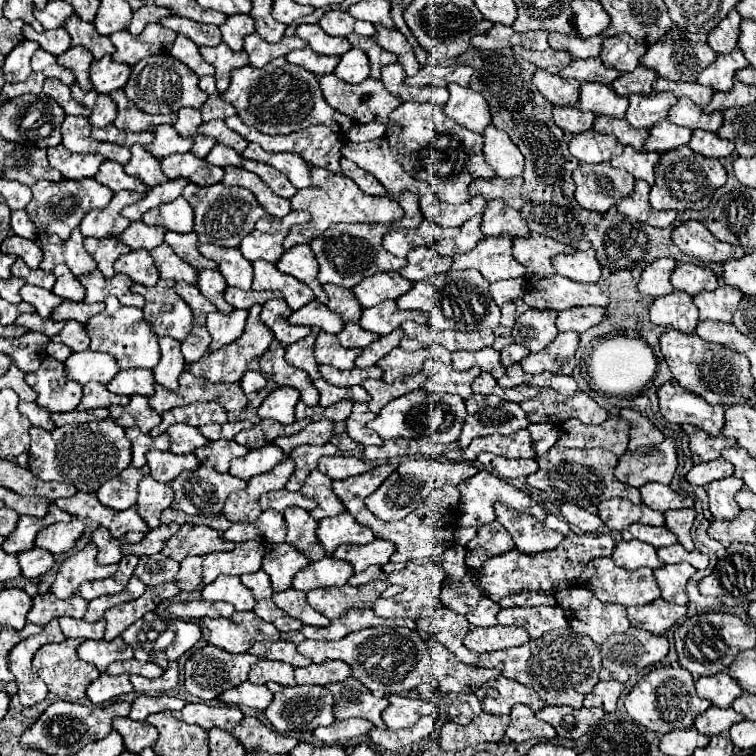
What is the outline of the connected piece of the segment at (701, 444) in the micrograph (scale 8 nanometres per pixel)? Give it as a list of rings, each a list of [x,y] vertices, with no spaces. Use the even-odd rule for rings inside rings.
[[[681,425],[681,429],[689,437],[689,449],[691,449],[693,463],[703,463],[703,461],[717,459],[717,457],[721,457],[721,451],[725,447],[735,445],[735,441],[731,441],[731,439],[727,439],[723,435],[721,437],[711,437],[703,429],[693,427],[693,425]]]

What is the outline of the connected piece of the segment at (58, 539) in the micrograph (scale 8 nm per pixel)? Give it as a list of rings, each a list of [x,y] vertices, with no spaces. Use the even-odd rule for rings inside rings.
[[[71,519],[69,523],[55,523],[51,527],[45,527],[37,535],[35,545],[53,555],[61,555],[63,551],[69,551],[75,545],[75,541],[81,537],[83,531],[85,525],[79,519]]]

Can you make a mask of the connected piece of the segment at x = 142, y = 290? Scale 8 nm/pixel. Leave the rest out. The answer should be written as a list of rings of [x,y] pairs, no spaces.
[[[159,279],[153,287],[143,287],[139,283],[131,285],[133,293],[145,299],[143,313],[153,325],[157,337],[173,337],[183,341],[193,325],[191,307],[173,291],[171,279]]]

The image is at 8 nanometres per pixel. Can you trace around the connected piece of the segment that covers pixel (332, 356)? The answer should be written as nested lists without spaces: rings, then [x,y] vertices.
[[[319,333],[315,341],[315,359],[317,363],[333,365],[339,369],[351,369],[355,367],[355,357],[361,353],[361,349],[345,349],[339,345],[339,339],[335,335]]]

